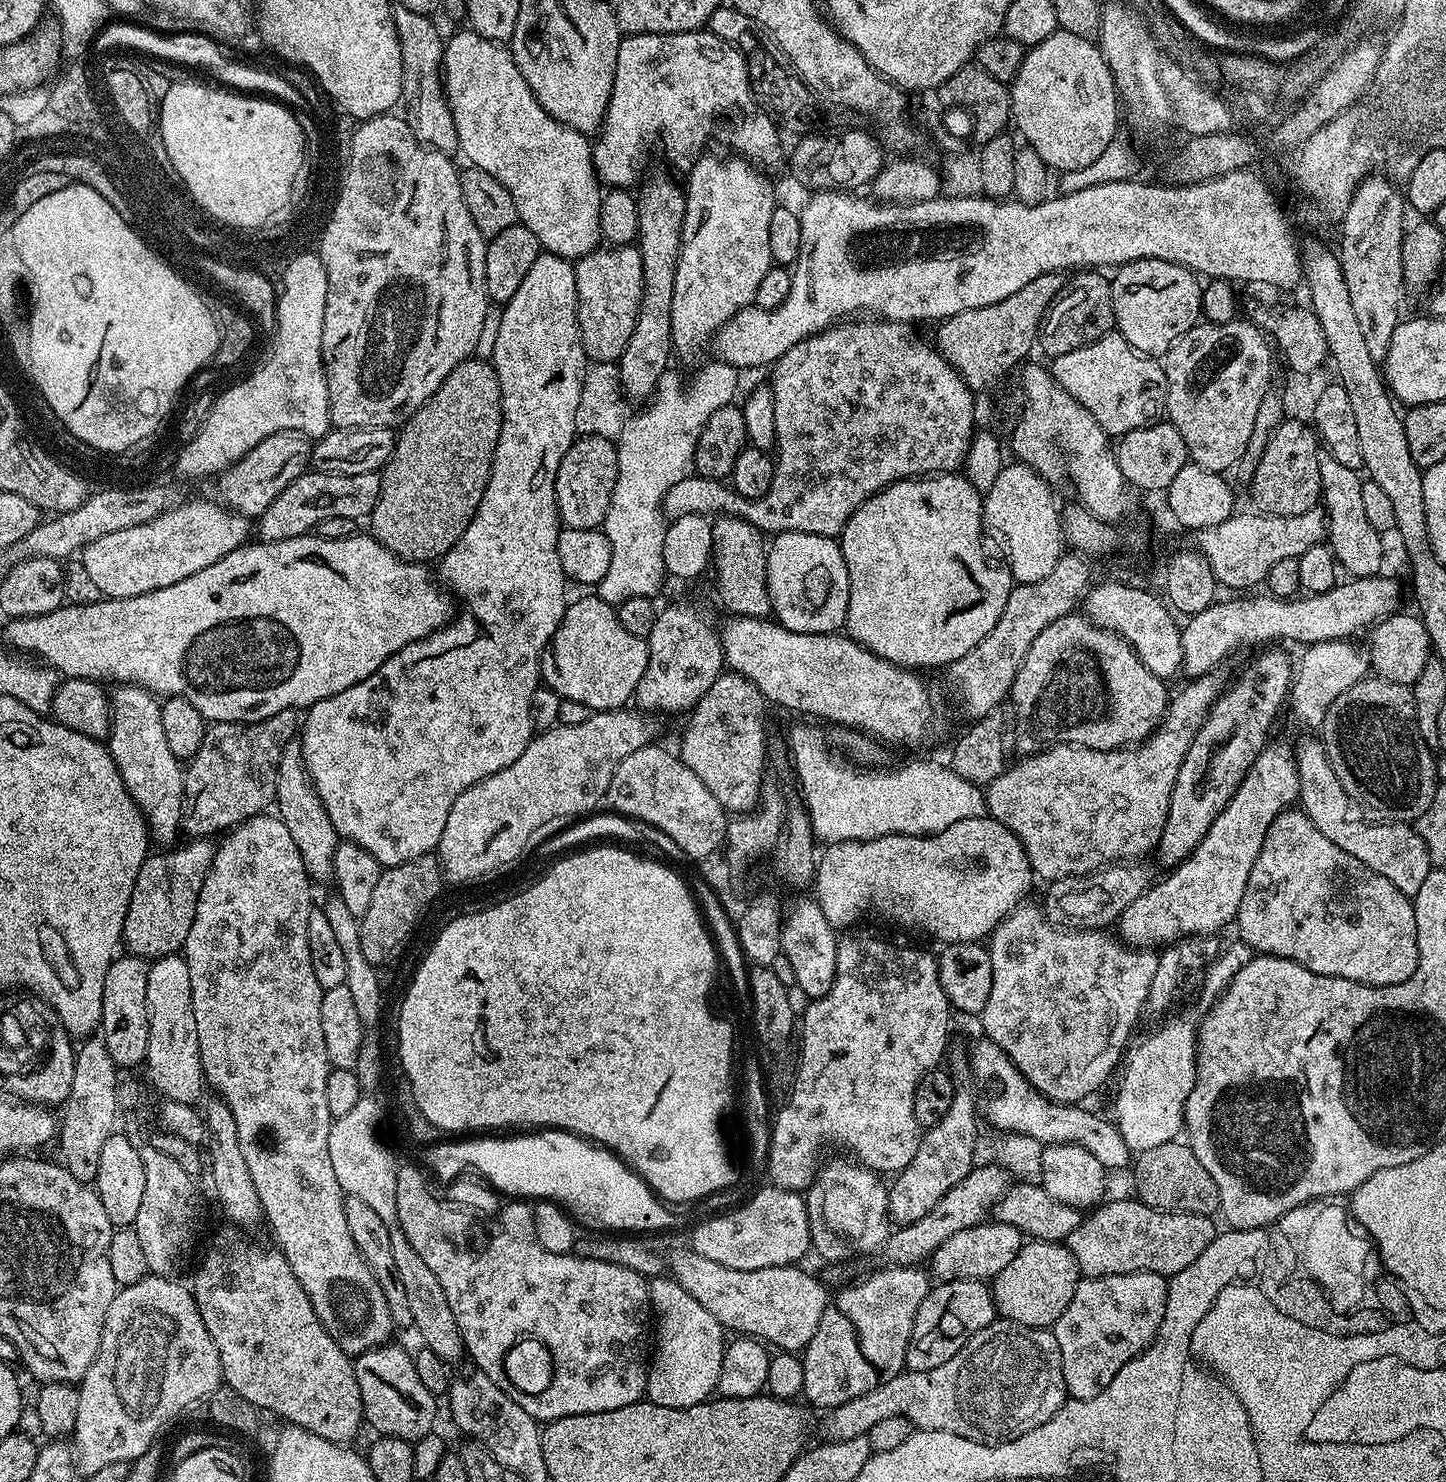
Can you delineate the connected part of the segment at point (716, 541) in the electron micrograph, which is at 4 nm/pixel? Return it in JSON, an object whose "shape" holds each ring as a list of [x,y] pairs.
{"shape":[[[721,516],[712,525],[712,563],[711,567],[716,568],[716,592],[720,595],[720,600],[724,603],[724,608],[728,614],[732,616],[745,616],[746,618],[756,618],[763,620],[772,616],[772,603],[770,602],[770,594],[768,593],[768,579],[766,578],[766,566],[768,565],[768,554],[766,551],[766,540],[760,531],[758,531],[749,520],[745,520],[742,516]]]}

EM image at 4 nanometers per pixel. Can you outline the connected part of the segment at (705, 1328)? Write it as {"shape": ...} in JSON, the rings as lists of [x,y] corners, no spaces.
{"shape":[[[667,1275],[648,1280],[648,1293],[654,1324],[660,1337],[654,1340],[654,1355],[648,1365],[647,1399],[658,1406],[689,1408],[709,1399],[716,1392],[718,1374],[726,1347],[726,1330],[691,1294]]]}

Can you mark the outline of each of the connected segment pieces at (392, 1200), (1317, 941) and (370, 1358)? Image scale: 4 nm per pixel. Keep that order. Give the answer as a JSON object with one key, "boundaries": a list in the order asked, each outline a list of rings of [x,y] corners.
{"boundaries":[[[[368,1094],[361,1095],[358,1106],[350,1110],[342,1118],[332,1121],[330,1126],[330,1166],[334,1166],[334,1174],[338,1178],[338,1186],[345,1196],[359,1198],[386,1222],[390,1232],[390,1246],[394,1257],[394,1267],[398,1270],[398,1279],[406,1290],[406,1298],[410,1305],[412,1328],[424,1341],[423,1347],[434,1350],[438,1358],[449,1362],[464,1360],[466,1353],[462,1334],[458,1330],[458,1322],[454,1322],[454,1310],[450,1310],[450,1302],[446,1302],[446,1290],[438,1283],[438,1278],[426,1266],[418,1250],[410,1246],[406,1234],[402,1234],[396,1222],[398,1214],[398,1178],[396,1169],[398,1159],[388,1149],[386,1141],[380,1137],[380,1108],[376,1100]]],[[[1302,810],[1280,812],[1268,827],[1234,924],[1240,927],[1239,939],[1253,953],[1281,956],[1306,966],[1306,970],[1314,974],[1346,978],[1374,988],[1406,982],[1420,961],[1422,938],[1416,929],[1414,906],[1409,896],[1402,894],[1394,882],[1346,854],[1342,846],[1334,846]]],[[[389,1342],[381,1344],[378,1348],[366,1350],[360,1356],[355,1357],[354,1363],[358,1378],[358,1390],[362,1394],[364,1419],[367,1427],[373,1428],[373,1433],[415,1442],[437,1427],[437,1397],[433,1396],[430,1390],[426,1390],[426,1386],[422,1386],[422,1381],[418,1378],[416,1361],[411,1351],[408,1353],[406,1349],[399,1348],[396,1342]]]]}

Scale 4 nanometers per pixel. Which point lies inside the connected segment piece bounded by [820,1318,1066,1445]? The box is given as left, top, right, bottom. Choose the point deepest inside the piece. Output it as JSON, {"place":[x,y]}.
{"place":[1007,1380]}

